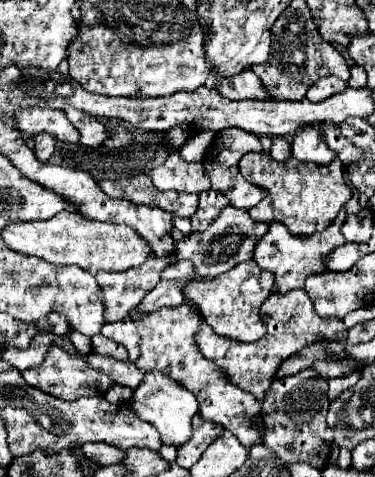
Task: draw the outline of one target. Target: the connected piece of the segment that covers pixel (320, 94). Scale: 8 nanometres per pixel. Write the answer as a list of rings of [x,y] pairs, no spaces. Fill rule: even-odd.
[[[326,77],[326,79],[320,79],[318,83],[314,83],[308,93],[306,93],[306,99],[318,103],[318,101],[324,101],[336,93],[342,93],[348,85],[342,81],[342,79],[336,79],[336,77]]]

